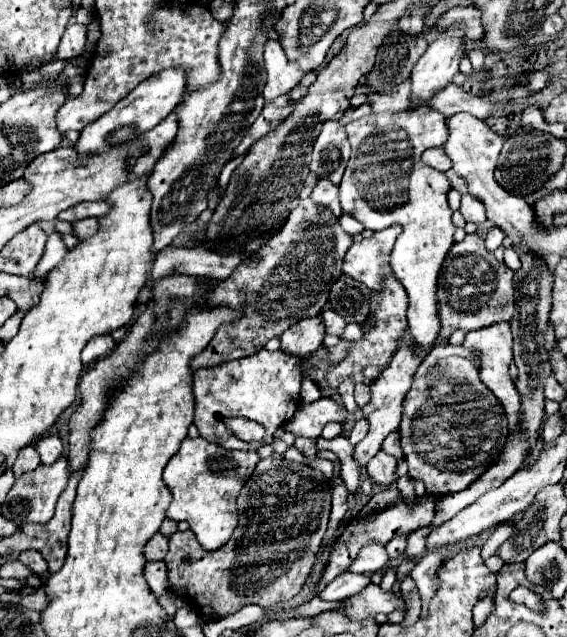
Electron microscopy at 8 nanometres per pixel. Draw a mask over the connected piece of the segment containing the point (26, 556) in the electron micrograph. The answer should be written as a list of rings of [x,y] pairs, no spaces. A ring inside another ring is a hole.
[[[34,549],[22,551],[20,561],[22,561],[24,565],[28,565],[36,575],[46,575],[46,571],[48,571],[48,565],[46,565],[44,557],[42,557],[38,551],[34,551]]]

